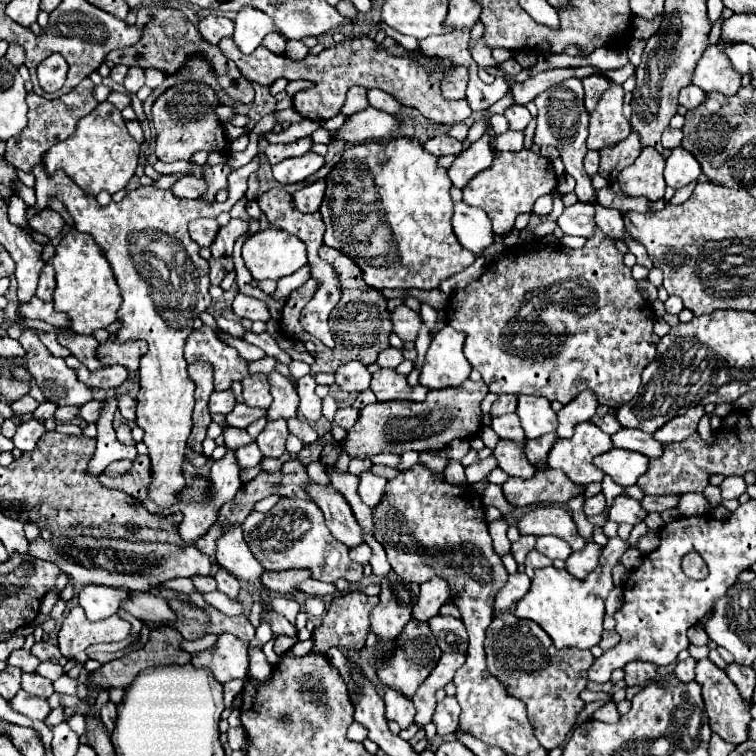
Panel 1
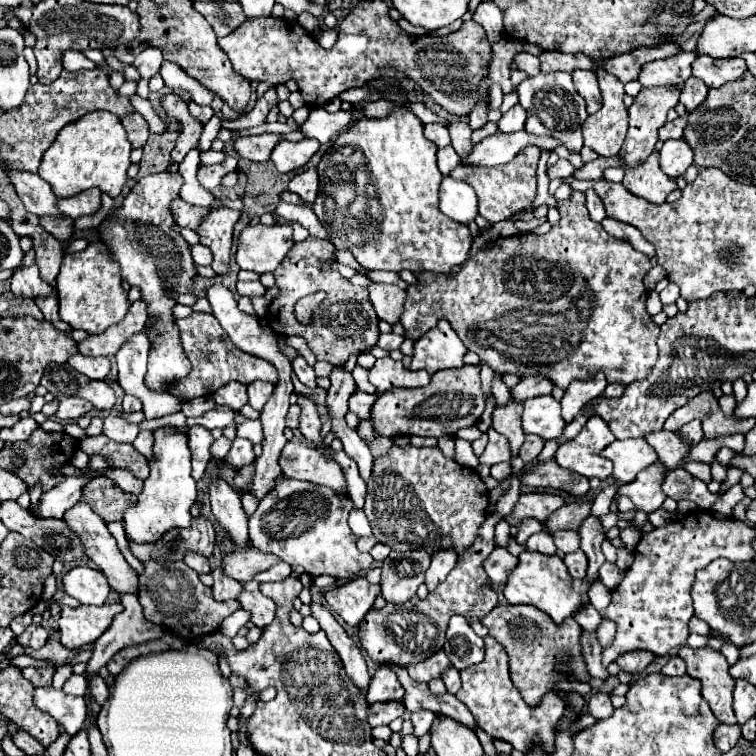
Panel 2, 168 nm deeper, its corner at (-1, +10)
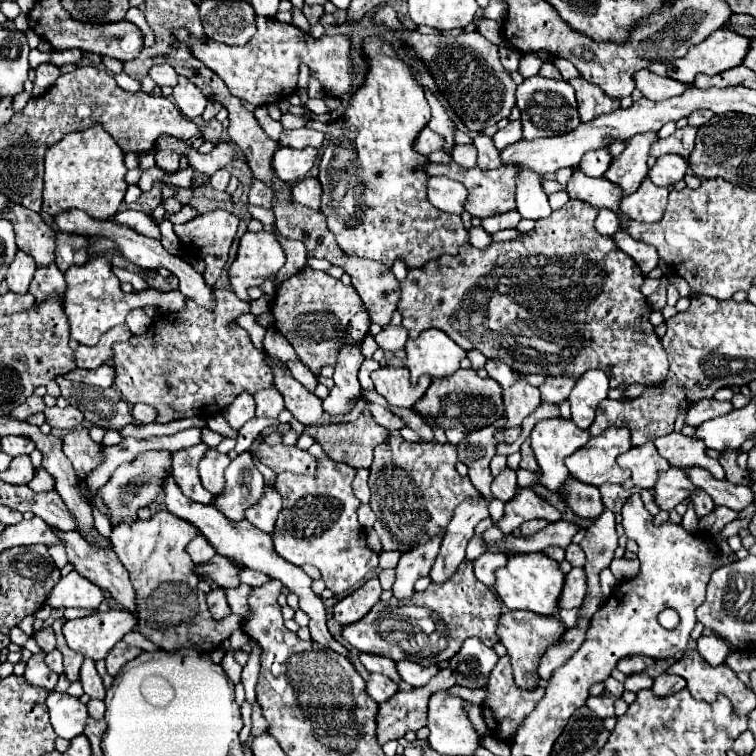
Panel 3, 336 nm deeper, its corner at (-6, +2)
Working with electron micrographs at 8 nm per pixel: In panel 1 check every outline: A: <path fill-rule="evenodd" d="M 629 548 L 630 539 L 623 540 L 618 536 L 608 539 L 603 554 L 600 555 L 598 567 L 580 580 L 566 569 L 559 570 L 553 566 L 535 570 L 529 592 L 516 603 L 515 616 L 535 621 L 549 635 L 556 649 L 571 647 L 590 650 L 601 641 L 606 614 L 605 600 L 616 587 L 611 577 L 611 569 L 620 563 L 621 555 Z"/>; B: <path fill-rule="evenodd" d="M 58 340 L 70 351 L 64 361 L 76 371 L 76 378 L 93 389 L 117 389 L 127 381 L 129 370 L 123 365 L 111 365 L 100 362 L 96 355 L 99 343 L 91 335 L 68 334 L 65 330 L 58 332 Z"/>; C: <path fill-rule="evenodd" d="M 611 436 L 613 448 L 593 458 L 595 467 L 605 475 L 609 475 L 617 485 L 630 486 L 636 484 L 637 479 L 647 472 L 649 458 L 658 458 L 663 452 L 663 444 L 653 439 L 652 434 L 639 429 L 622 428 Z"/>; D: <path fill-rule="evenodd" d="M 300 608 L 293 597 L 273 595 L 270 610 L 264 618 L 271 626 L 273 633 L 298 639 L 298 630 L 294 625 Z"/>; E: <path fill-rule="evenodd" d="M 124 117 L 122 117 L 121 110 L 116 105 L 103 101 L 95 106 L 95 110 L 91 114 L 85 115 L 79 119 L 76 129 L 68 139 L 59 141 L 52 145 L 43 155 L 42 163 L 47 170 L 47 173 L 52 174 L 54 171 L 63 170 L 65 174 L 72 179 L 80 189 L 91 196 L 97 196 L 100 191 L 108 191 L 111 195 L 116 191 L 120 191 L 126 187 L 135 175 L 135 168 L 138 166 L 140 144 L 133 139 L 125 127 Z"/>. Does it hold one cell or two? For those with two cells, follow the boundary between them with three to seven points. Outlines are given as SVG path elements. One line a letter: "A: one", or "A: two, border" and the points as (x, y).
A: one
B: two, border (70, 354), (93, 371), (108, 366)
C: two, border (614, 448), (635, 450), (648, 458)
D: two, border (270, 610), (282, 614), (293, 625)
E: one

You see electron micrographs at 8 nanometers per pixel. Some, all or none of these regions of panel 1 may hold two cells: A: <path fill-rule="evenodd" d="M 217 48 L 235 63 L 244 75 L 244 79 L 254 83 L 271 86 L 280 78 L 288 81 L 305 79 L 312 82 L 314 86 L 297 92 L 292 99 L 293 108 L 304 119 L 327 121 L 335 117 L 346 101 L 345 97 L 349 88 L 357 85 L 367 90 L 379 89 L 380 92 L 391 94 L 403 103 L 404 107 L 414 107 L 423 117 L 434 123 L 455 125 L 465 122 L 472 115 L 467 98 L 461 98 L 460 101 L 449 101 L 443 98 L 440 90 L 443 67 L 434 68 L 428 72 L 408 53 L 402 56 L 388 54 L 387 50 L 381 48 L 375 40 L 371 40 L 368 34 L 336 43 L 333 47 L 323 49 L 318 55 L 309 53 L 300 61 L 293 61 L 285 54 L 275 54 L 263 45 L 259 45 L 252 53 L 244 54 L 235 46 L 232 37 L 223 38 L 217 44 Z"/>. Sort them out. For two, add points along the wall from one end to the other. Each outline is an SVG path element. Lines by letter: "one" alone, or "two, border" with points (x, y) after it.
A: one

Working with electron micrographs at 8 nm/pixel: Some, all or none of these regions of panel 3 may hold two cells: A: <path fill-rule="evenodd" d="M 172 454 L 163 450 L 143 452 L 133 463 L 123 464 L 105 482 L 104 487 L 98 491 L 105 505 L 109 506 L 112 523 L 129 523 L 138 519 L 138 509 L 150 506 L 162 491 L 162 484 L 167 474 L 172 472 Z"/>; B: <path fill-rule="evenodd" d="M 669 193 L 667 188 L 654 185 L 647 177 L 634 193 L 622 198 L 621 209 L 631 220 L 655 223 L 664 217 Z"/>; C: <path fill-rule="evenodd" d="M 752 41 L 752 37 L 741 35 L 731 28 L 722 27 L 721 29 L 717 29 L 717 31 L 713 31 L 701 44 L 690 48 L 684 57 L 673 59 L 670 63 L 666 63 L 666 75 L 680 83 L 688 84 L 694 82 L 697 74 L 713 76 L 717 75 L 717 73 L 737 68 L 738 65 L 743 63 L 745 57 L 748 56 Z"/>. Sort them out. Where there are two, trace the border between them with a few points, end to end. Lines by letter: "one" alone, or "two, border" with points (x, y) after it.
A: one
B: one
C: one

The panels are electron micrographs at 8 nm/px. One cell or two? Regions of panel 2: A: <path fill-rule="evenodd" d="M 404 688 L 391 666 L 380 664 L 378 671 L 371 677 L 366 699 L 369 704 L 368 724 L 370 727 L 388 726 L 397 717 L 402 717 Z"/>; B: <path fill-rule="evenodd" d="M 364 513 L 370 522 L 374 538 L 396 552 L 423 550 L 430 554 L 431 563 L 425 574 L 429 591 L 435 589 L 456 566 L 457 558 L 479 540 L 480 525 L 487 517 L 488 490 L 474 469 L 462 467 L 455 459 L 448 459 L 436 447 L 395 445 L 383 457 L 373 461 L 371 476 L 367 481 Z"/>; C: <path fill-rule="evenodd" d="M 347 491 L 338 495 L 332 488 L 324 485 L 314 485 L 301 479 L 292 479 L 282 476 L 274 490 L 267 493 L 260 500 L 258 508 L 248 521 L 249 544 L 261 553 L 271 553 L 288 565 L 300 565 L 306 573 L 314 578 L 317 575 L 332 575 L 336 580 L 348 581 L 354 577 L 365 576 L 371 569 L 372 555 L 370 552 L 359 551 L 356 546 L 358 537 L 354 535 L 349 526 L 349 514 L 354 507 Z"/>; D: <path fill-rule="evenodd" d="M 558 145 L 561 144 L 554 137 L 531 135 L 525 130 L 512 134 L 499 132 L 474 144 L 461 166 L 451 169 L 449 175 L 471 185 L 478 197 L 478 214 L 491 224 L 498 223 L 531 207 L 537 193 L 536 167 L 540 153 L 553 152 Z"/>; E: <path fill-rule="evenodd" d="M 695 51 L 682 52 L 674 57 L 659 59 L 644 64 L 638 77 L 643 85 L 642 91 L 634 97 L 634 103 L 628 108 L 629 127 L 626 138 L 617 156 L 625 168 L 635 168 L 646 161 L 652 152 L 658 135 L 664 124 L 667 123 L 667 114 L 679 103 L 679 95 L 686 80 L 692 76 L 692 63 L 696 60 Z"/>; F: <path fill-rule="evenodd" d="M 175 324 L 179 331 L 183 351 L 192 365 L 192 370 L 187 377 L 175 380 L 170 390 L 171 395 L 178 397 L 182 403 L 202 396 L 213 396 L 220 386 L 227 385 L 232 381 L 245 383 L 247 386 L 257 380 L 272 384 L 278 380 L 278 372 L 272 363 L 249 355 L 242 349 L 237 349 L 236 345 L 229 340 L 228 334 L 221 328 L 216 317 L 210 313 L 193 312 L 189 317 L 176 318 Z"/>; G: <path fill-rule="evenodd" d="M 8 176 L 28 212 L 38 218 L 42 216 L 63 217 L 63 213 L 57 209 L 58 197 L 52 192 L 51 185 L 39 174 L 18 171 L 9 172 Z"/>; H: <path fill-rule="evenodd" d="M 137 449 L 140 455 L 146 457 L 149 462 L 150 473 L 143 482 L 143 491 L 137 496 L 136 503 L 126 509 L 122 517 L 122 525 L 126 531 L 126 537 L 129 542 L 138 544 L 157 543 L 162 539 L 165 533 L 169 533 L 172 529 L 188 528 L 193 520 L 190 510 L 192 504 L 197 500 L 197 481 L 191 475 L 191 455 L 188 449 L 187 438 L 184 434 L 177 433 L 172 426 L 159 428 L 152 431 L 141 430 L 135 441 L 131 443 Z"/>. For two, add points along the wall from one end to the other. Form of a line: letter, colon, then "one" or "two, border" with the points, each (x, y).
A: two, border (402, 701), (386, 700), (369, 704)
B: two, border (459, 555), (451, 547), (448, 547), (437, 550), (431, 556)
C: one
D: two, border (540, 152), (533, 145), (528, 145), (508, 162), (495, 166), (466, 165), (462, 163)
E: two, border (681, 86), (679, 84), (665, 84), (643, 87)
F: one
G: one
H: two, border (153, 432), (153, 457), (151, 462)

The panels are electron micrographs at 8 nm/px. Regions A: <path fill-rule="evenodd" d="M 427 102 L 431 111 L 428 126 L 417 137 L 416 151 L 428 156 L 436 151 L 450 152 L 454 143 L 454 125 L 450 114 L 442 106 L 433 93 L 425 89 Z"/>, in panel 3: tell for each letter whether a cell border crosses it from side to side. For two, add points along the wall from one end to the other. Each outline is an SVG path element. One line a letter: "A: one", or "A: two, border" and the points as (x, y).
A: two, border (428, 126), (444, 139), (444, 149)

